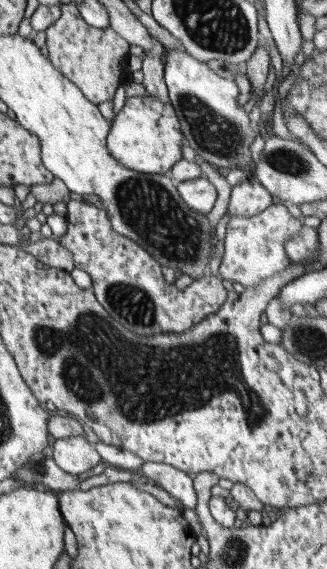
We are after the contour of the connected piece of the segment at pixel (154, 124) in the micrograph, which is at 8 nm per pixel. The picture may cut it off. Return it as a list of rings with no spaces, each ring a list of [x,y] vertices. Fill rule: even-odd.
[[[156,96],[126,97],[125,104],[116,114],[110,126],[110,132],[106,137],[106,149],[112,154],[117,162],[125,168],[143,174],[164,174],[172,169],[182,159],[182,131],[180,131],[180,120],[176,115],[171,101],[166,103],[160,101]]]

